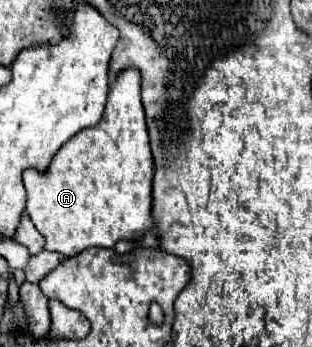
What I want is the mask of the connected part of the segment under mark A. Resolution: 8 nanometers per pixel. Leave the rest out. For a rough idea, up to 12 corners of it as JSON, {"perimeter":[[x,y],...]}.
{"perimeter":[[140,70],[102,120],[24,172],[46,250],[76,256],[154,224]]}

